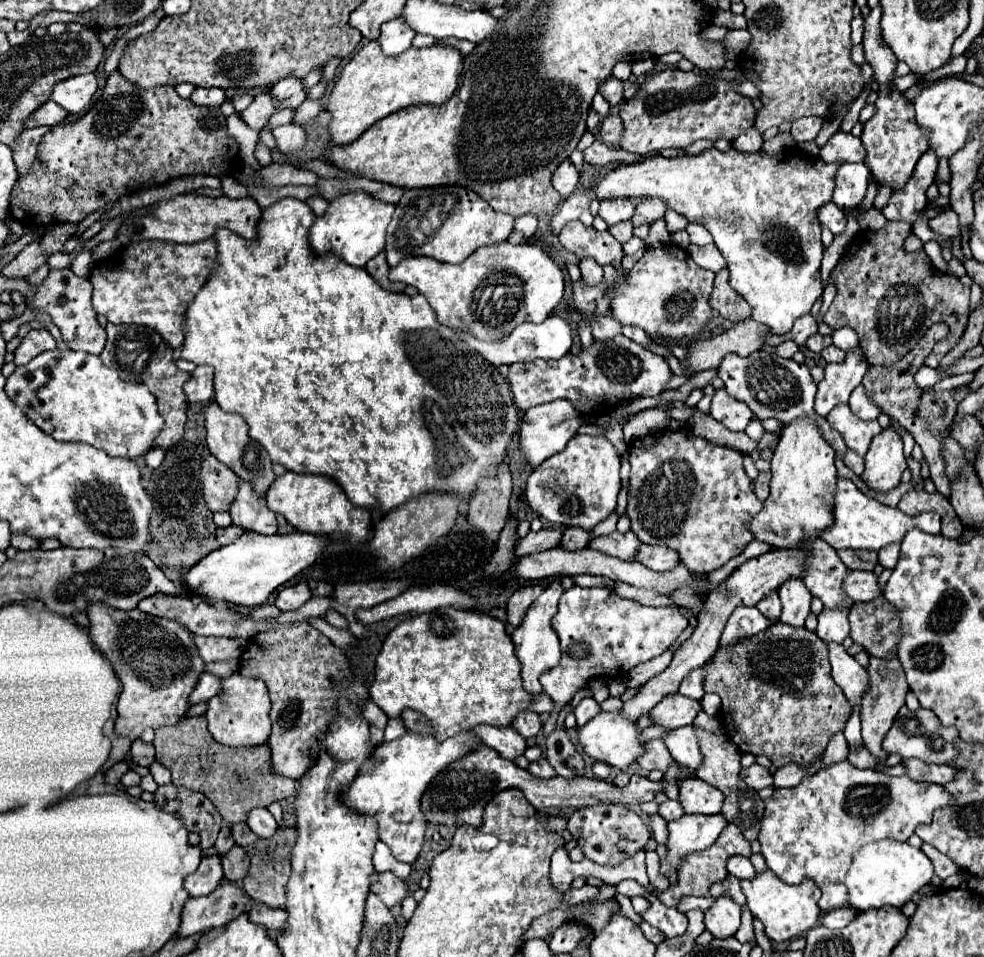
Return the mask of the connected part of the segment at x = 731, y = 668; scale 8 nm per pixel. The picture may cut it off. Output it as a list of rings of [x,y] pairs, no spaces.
[[[777,622],[761,634],[737,640],[729,648],[719,646],[713,658],[703,666],[703,670],[703,690],[719,694],[723,700],[721,722],[725,734],[739,746],[743,754],[763,754],[777,768],[789,762],[801,762],[801,766],[805,766],[805,762],[813,762],[813,758],[827,748],[829,738],[845,728],[851,706],[843,690],[831,678],[827,646],[815,632],[807,630],[805,626],[795,628]]]

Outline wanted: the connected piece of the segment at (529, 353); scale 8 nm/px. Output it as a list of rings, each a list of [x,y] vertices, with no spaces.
[[[549,316],[545,322],[541,324],[533,324],[533,322],[523,322],[521,326],[517,326],[509,336],[505,336],[499,342],[485,342],[479,340],[477,336],[463,332],[463,330],[455,330],[459,340],[463,340],[469,348],[477,350],[489,364],[493,366],[501,366],[501,364],[513,364],[513,362],[531,362],[537,358],[543,360],[551,360],[551,358],[561,358],[569,352],[571,348],[571,332],[569,332],[569,324],[559,318],[559,316]]]

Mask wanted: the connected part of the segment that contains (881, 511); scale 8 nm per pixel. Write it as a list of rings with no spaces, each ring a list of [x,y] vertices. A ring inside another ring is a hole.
[[[837,478],[837,492],[835,492],[835,504],[833,504],[833,524],[821,532],[821,540],[825,540],[829,546],[833,546],[835,550],[841,548],[853,548],[853,550],[879,550],[891,542],[901,542],[905,532],[911,528],[921,528],[929,534],[939,534],[939,514],[927,512],[927,514],[919,514],[919,516],[907,516],[903,514],[899,508],[891,508],[885,506],[869,496],[865,496],[863,492],[859,492],[859,488],[847,480],[847,478]]]

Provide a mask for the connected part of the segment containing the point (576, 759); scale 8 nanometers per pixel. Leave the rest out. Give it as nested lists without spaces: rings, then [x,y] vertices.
[[[563,726],[555,728],[547,736],[547,750],[545,758],[555,768],[555,772],[563,778],[577,778],[585,774],[585,762],[573,742],[567,736],[567,730]]]

